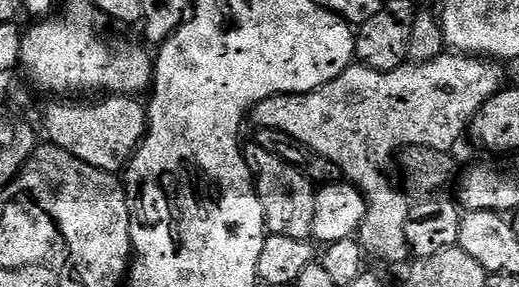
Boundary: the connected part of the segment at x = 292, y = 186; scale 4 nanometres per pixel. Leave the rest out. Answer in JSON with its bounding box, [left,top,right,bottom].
[243,145,316,240]

